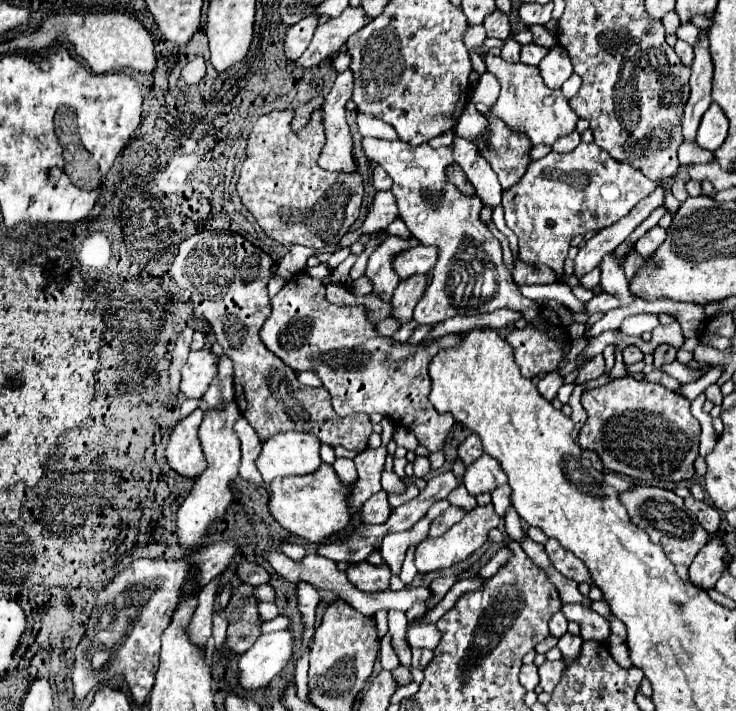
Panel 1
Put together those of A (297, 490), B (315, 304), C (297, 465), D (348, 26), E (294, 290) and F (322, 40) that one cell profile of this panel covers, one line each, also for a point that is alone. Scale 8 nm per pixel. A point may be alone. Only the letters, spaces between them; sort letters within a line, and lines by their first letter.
A
B E
C
D F

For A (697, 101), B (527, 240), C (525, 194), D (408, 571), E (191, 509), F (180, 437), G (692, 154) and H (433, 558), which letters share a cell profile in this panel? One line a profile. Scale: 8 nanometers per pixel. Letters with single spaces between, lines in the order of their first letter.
A
B C
D
E
F
G
H

